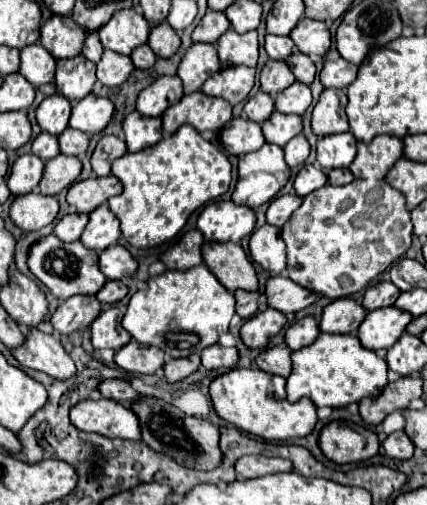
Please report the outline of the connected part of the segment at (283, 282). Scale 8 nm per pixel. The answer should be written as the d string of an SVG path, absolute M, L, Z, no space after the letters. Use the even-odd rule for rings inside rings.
M274 276L266 284L266 298L270 308L276 308L282 314L290 314L304 310L306 306L316 302L318 294L302 288L286 276Z

